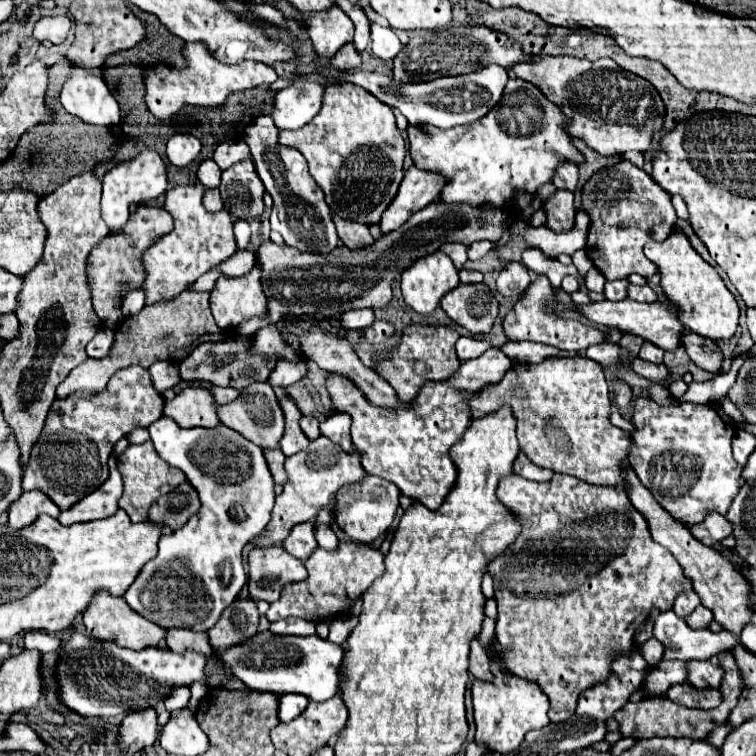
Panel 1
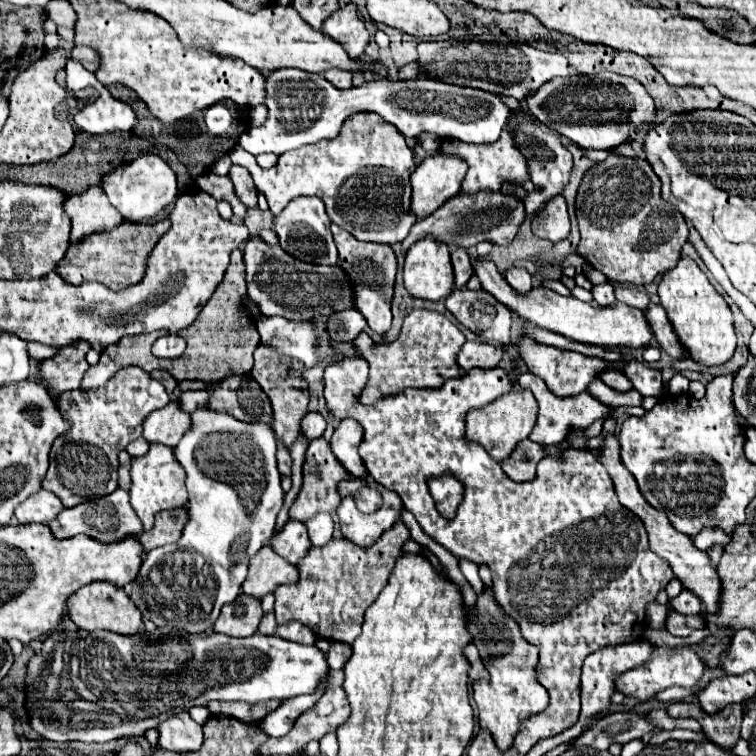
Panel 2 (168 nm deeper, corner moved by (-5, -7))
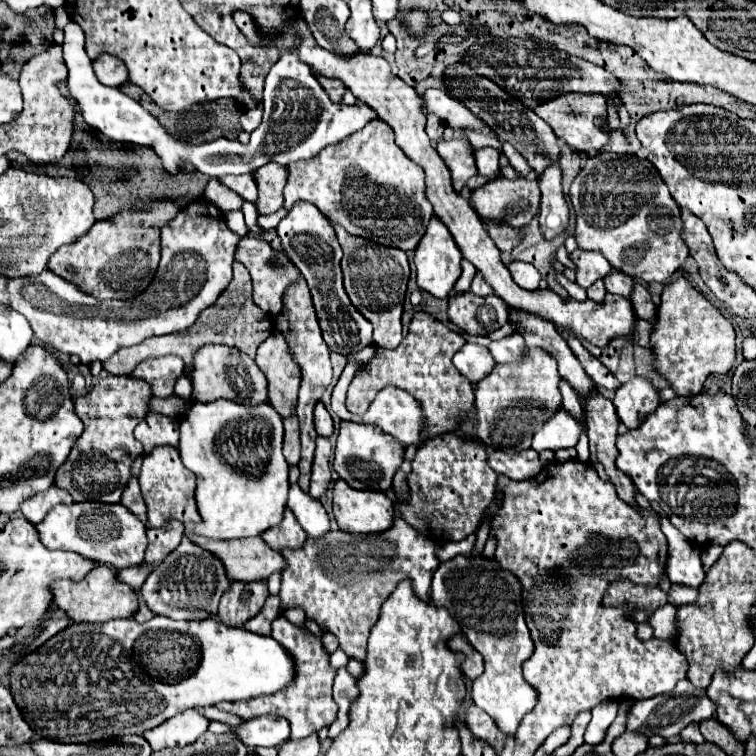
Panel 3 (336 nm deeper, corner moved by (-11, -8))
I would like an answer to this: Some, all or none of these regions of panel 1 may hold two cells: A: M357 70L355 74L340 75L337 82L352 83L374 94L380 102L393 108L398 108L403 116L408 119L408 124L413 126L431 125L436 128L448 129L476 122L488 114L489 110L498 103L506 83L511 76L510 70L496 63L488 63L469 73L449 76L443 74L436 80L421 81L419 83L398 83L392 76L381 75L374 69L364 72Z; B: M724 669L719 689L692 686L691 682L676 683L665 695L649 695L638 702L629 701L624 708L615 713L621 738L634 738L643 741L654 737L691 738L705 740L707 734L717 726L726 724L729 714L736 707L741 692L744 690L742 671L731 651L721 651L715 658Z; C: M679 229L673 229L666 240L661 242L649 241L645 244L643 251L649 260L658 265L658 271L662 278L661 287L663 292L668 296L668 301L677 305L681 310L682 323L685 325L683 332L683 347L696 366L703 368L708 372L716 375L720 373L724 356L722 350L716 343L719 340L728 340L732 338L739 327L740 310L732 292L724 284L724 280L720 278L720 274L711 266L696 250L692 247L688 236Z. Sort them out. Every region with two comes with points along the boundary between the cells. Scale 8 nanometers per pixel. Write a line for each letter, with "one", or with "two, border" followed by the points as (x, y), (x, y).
A: one
B: two, border (719, 689), (721, 701), (716, 707), (712, 708), (686, 707), (675, 703), (664, 695)
C: two, border (685, 329), (691, 329), (695, 333), (710, 337), (715, 341)

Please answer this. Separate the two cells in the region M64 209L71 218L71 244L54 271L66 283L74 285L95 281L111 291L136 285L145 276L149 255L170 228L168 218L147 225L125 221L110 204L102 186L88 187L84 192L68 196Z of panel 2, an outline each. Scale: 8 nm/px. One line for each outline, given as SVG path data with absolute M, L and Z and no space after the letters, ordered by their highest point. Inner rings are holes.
M102 186L88 187L84 192L68 196L64 209L71 218L71 244L90 233L108 232L125 221L110 204Z
M166 218L147 225L124 221L108 232L90 233L84 239L70 244L54 271L66 283L79 285L84 281L95 281L111 291L122 291L143 279L149 255L169 228L170 219Z

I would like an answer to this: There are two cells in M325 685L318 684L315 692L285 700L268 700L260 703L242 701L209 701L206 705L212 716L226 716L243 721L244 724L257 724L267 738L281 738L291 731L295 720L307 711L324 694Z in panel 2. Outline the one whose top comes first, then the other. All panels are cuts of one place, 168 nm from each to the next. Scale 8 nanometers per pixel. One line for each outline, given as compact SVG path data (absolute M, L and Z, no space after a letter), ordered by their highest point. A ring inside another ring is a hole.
M320 683L313 693L285 700L279 708L274 709L263 716L259 722L256 722L258 730L261 730L269 739L287 735L295 724L297 717L312 707L323 696L325 688L325 685Z
M268 700L260 703L244 703L242 701L209 701L206 705L212 716L226 716L243 721L244 724L259 722L263 716L281 706L282 700Z

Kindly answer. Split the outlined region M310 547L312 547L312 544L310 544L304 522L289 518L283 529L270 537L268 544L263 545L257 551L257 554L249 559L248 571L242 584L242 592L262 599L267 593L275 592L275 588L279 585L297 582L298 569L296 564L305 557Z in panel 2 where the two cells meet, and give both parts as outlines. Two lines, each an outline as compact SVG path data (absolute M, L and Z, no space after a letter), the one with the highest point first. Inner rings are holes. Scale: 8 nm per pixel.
M289 518L283 529L270 537L268 545L292 565L301 561L312 547L304 522L294 518Z
M266 544L249 559L242 592L262 599L267 593L275 592L277 586L297 580L297 566L277 555L271 546Z

